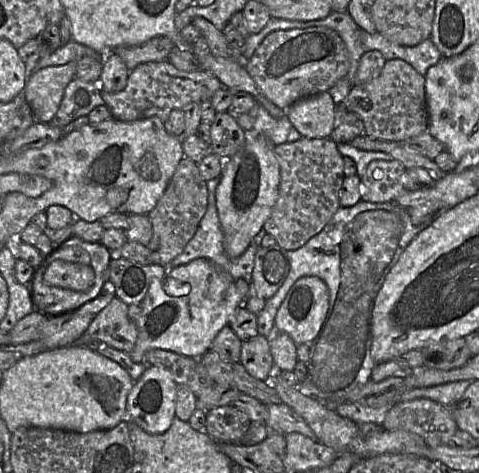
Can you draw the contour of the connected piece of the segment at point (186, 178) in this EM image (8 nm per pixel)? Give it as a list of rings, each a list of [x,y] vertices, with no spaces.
[[[184,157],[170,180],[164,194],[155,208],[147,215],[151,221],[153,234],[147,247],[151,253],[152,264],[169,266],[180,255],[198,230],[207,210],[207,182],[202,178],[198,164]]]

